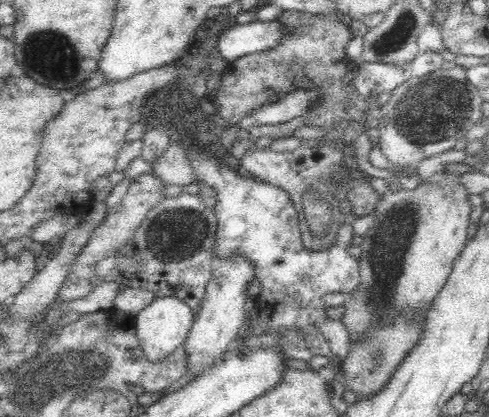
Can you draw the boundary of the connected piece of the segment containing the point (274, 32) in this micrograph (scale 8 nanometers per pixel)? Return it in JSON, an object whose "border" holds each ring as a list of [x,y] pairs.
{"border":[[[275,19],[263,23],[253,21],[233,24],[229,29],[219,33],[214,46],[219,52],[219,57],[229,63],[247,53],[267,51],[279,45],[283,35],[283,24]]]}

